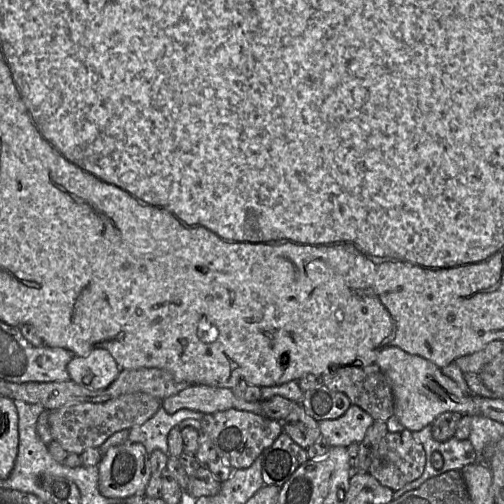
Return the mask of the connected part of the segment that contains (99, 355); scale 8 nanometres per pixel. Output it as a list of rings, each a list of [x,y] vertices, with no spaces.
[[[103,348],[93,349],[87,356],[74,356],[67,364],[70,380],[90,390],[102,390],[116,380],[121,368]]]

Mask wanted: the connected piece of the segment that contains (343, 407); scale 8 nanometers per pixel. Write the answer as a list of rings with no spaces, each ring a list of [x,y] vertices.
[[[321,385],[305,391],[300,405],[318,422],[339,418],[347,411],[351,402],[344,393],[332,391]]]

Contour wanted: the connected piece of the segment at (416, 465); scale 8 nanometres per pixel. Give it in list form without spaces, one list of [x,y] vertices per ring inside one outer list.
[[[407,429],[389,431],[380,440],[367,472],[380,484],[395,491],[422,475],[425,468],[425,459],[425,451],[422,445],[413,438],[412,432]]]

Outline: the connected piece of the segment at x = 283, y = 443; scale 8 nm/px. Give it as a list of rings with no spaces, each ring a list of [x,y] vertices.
[[[284,432],[270,447],[262,451],[261,456],[264,485],[276,485],[279,488],[309,459],[307,450],[296,444]]]

